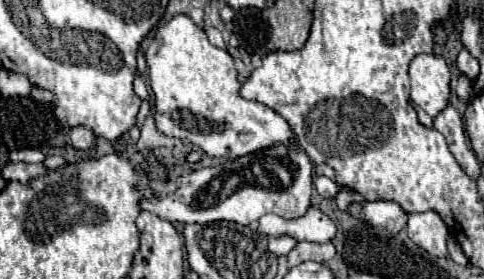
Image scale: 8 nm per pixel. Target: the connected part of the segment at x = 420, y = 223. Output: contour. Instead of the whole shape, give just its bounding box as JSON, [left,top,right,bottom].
[407,212,449,258]

